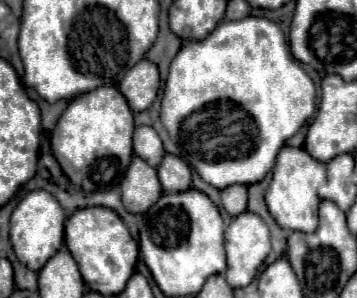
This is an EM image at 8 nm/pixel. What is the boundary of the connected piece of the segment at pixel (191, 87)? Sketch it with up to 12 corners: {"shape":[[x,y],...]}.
{"shape":[[266,18],[170,64],[160,120],[222,190],[260,182],[316,112]]}

